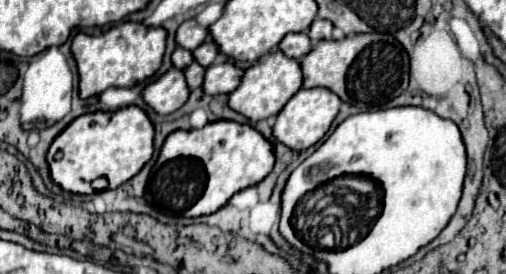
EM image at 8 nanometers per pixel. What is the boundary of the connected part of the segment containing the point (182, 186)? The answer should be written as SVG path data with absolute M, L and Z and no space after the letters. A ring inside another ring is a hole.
M213 121L201 129L173 131L161 149L145 199L165 215L201 217L221 209L235 193L263 181L275 165L273 145L251 125Z

